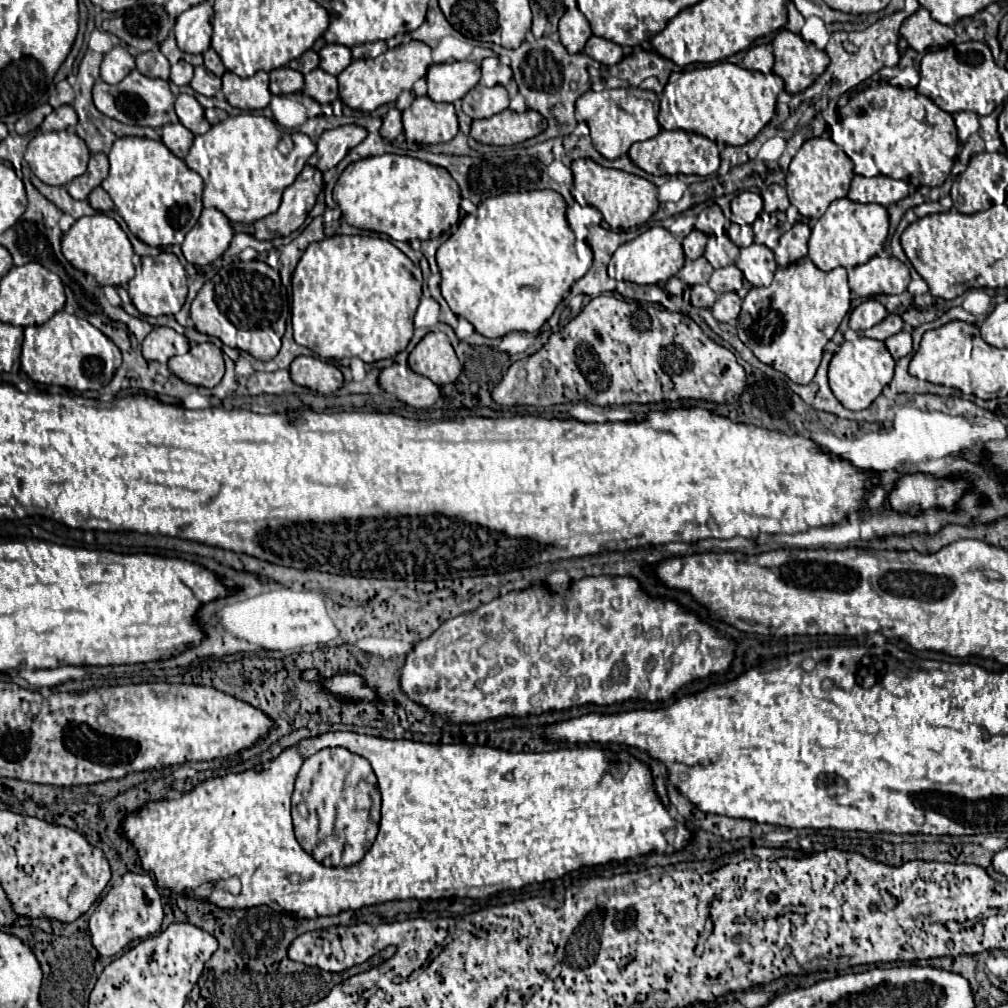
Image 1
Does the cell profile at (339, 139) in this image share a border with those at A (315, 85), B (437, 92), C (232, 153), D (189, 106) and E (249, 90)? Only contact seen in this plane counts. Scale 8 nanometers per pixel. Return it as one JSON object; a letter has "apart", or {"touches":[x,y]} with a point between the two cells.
{"A":"apart","B":"apart","C":{"touches":[313,153]},"D":"apart","E":"apart"}

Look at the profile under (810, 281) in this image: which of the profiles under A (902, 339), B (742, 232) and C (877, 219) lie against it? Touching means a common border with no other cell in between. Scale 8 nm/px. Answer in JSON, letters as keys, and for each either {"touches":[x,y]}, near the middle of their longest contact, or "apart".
{"A":"apart","B":"apart","C":{"touches":[814,264]}}

